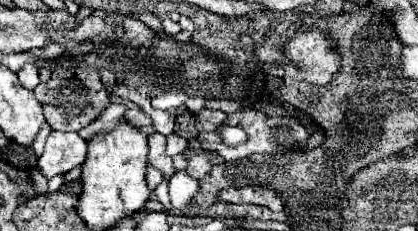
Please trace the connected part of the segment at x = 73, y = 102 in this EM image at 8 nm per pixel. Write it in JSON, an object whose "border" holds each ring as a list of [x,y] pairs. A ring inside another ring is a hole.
{"border":[[[56,68],[48,82],[40,82],[34,88],[34,96],[42,102],[44,116],[50,128],[58,132],[78,132],[80,128],[94,122],[110,104],[108,92],[100,82],[98,72],[90,68],[78,68],[78,70]]]}

